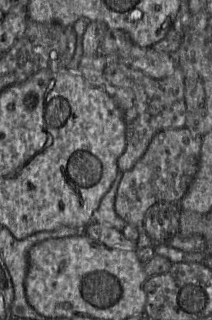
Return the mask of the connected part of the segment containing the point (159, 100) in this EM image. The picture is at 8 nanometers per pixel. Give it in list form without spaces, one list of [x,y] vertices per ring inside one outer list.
[[[125,58],[110,63],[104,69],[104,76],[112,85],[130,88],[135,93],[132,106],[124,111],[126,147],[118,158],[121,172],[131,169],[146,152],[152,138],[160,131],[179,129],[186,126],[185,77],[176,66],[173,73],[163,79],[155,79],[128,64]]]

